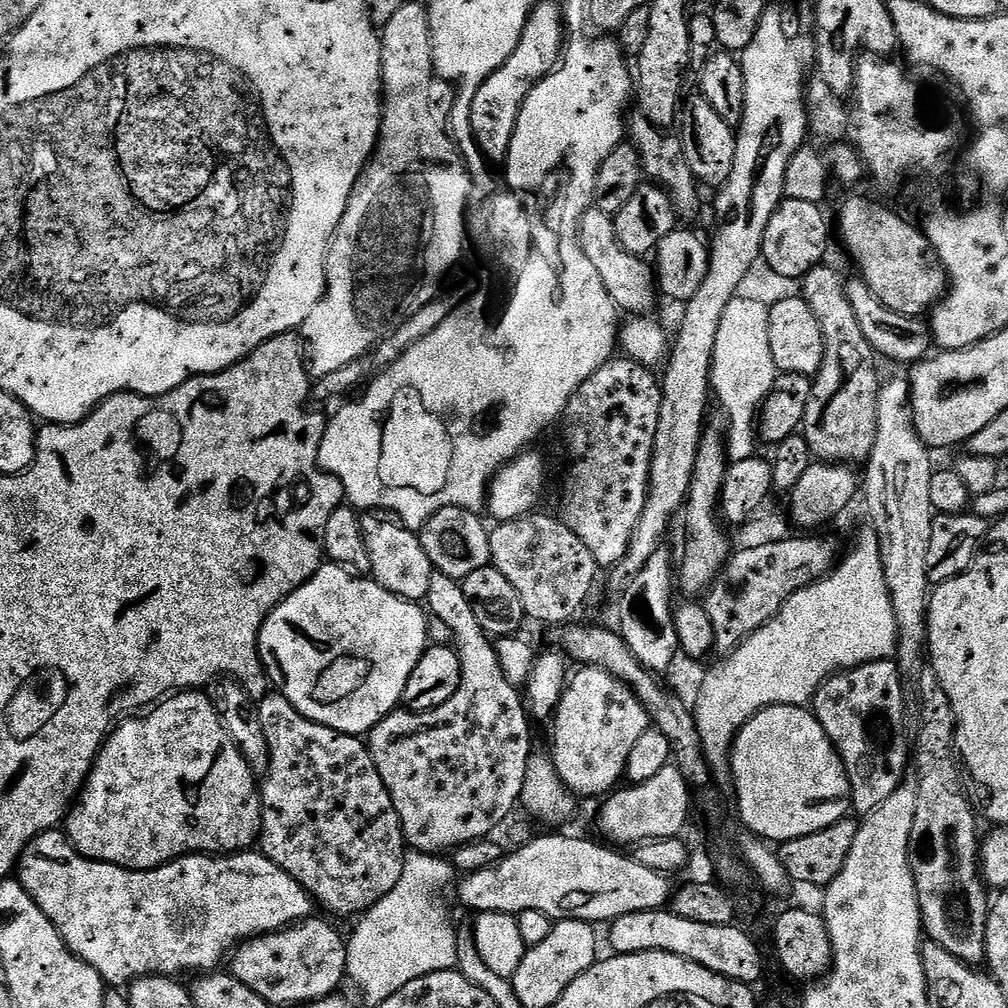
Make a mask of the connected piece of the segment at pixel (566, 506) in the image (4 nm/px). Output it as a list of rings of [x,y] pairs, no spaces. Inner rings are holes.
[[[613,358],[600,367],[593,376],[586,378],[586,382],[582,382],[582,386],[572,395],[568,407],[564,410],[562,425],[564,424],[564,448],[568,451],[568,469],[564,472],[564,485],[560,488],[560,512],[558,511],[558,516],[566,526],[570,526],[570,530],[574,530],[574,534],[578,534],[578,538],[582,538],[586,550],[590,550],[590,554],[594,554],[596,563],[601,569],[608,568],[611,564],[612,567],[619,565],[620,561],[624,559],[624,555],[630,546],[630,540],[634,538],[634,530],[642,518],[642,510],[646,506],[646,498],[648,497],[648,479],[650,478],[650,466],[654,454],[654,438],[658,434],[658,414],[661,406],[662,384],[657,373],[653,369],[637,363],[636,360]]]

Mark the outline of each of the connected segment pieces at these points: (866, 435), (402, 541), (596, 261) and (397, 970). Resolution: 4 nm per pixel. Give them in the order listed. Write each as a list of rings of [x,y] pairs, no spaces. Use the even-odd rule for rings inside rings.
[[[825,262],[811,268],[802,281],[802,299],[814,310],[824,339],[822,366],[812,380],[802,435],[817,461],[860,466],[874,450],[874,438],[878,434],[878,394],[882,376],[876,373],[878,357],[870,342],[866,342],[866,334],[862,334],[858,326],[858,314],[854,314],[844,293],[845,277],[840,277],[830,264]]]
[[[380,514],[361,515],[360,525],[366,538],[366,548],[370,550],[371,579],[403,600],[427,601],[434,569],[430,558],[426,558],[426,550],[419,535],[395,519]]]
[[[588,208],[580,222],[579,244],[591,265],[598,270],[602,278],[602,286],[606,286],[606,294],[616,303],[621,313],[631,314],[636,318],[644,318],[658,301],[658,285],[653,265],[647,259],[630,254],[620,244],[616,233],[616,221],[601,208]]]
[[[409,851],[404,857],[404,869],[398,886],[368,909],[368,968],[353,967],[350,980],[364,991],[372,1006],[379,1006],[387,996],[399,996],[410,982],[435,972],[450,972],[460,960],[460,940],[456,937],[456,928],[452,925],[452,912],[443,900],[444,891],[457,879],[458,872],[453,861],[440,854]]]

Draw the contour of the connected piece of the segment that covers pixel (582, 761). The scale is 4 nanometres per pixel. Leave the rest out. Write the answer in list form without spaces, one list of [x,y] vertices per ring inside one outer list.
[[[584,666],[579,671],[577,676],[575,673],[567,681],[564,697],[554,713],[556,726],[552,730],[550,759],[554,762],[565,788],[575,793],[577,797],[604,798],[621,783],[620,779],[622,781],[625,779],[630,754],[633,753],[634,746],[638,746],[638,738],[642,738],[642,734],[648,732],[650,721],[647,710],[642,706],[642,702],[638,702],[638,698],[628,689],[627,684],[623,684],[621,680],[601,668]]]

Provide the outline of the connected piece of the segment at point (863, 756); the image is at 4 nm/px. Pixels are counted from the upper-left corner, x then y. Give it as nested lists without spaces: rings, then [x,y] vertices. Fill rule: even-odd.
[[[895,659],[879,660],[858,668],[850,668],[846,672],[837,672],[816,692],[814,715],[818,718],[822,730],[826,730],[830,742],[836,747],[840,761],[844,764],[852,787],[851,811],[860,812],[861,817],[869,816],[874,810],[878,810],[878,806],[882,806],[882,802],[886,802],[909,775],[908,708],[904,705],[904,684],[900,679],[902,673]]]

